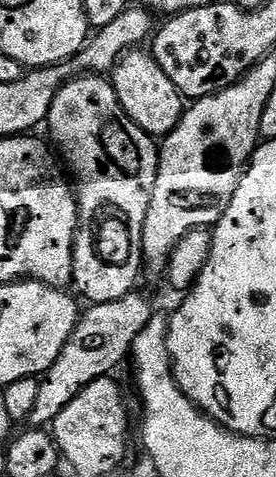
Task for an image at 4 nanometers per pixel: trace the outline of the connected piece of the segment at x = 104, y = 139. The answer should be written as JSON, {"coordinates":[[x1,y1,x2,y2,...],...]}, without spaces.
{"coordinates":[[77,75,66,81,65,86,55,95,55,103,51,103,49,108,48,129,53,136,52,144,59,153,61,148,60,156,63,161,65,156,64,164,73,168,72,176,75,178,79,220,77,238,73,241,73,285,89,303,114,303,138,288,135,279,137,273,133,270,132,263,125,261,121,253,113,257,113,249,127,248,129,241,125,236,128,233,136,234,145,222,147,207,155,191,159,160,158,142,142,131,123,111,113,90,113,82,105,75]]}

